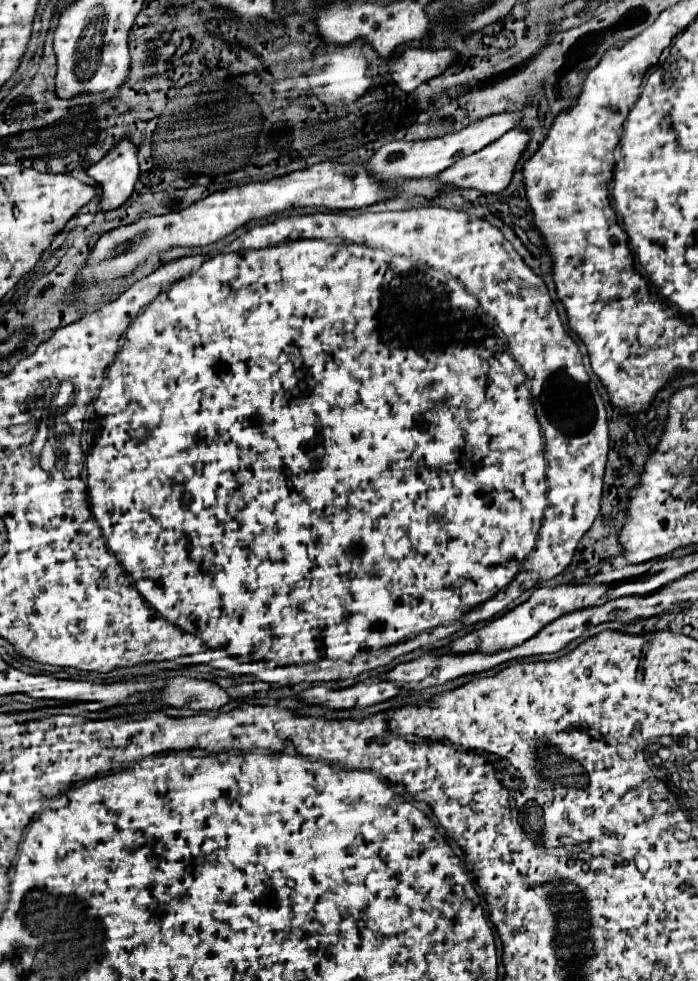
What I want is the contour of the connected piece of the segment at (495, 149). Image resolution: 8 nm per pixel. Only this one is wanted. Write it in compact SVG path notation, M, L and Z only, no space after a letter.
M515 127L509 133L505 133L503 137L499 137L495 143L481 149L479 153L467 155L465 159L459 159L455 165L441 171L437 177L445 185L455 185L459 189L477 189L481 193L499 193L511 183L515 167L517 167L521 155L525 153L529 141L531 141L531 135L527 133L527 129L525 127Z

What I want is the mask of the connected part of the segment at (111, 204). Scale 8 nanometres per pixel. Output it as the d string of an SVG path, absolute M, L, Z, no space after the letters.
M129 139L119 141L119 145L107 153L107 157L87 167L87 175L101 185L101 211L121 207L131 197L133 185L139 177L137 147Z

